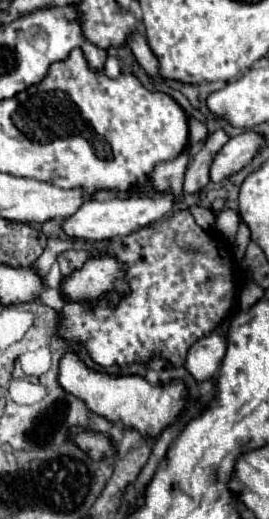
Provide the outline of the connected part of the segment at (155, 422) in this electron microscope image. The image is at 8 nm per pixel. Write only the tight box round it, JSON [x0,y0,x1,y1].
[58,352,190,438]

